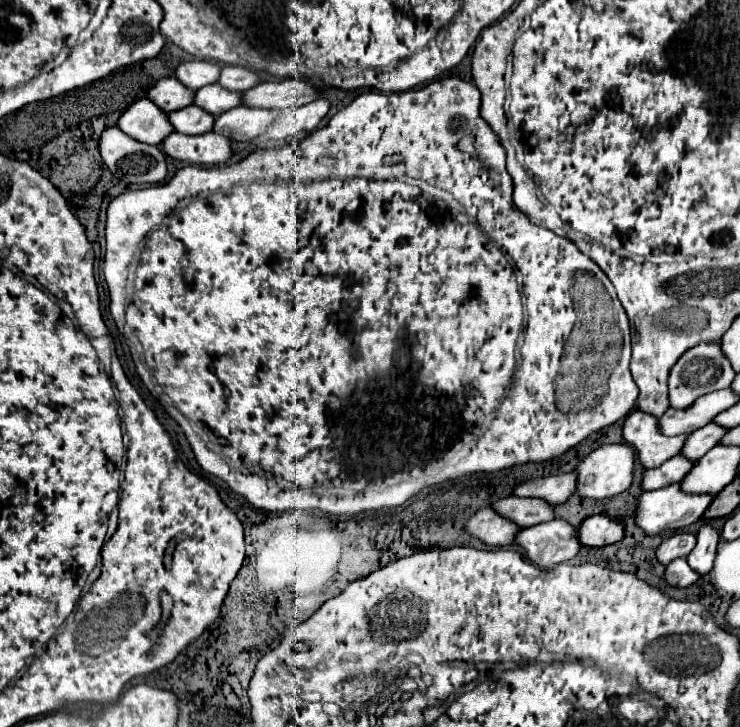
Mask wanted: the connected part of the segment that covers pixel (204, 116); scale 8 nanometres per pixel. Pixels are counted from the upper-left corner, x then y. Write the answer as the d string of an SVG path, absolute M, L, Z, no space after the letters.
M196 105L168 113L168 121L172 123L172 127L178 133L188 133L188 135L208 133L212 129L212 117L214 115L206 113L204 109L200 109Z

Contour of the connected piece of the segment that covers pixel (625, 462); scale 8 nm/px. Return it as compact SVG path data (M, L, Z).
M624 443L602 445L574 467L574 473L578 477L576 495L580 495L582 499L610 499L630 487L632 471L634 471L634 451L628 445Z

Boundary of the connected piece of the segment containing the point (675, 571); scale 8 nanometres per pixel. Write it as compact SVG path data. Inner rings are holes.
M676 559L676 561L672 561L672 563L666 567L664 579L666 579L668 585L672 585L672 587L682 587L682 589L684 589L684 587L690 587L690 585L698 579L698 575L696 575L696 571L692 571L692 569L688 567L686 559Z

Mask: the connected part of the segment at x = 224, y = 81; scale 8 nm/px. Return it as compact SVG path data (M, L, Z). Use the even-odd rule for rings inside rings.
M222 67L218 85L222 85L228 91L246 91L248 87L254 87L258 83L258 75L244 69L244 67Z

